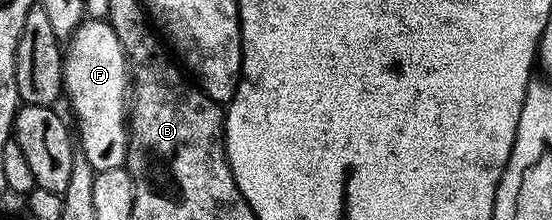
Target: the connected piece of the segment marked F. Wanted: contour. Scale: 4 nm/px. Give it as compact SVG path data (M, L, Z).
M85 18L79 29L71 39L67 40L63 48L64 56L64 90L72 102L72 111L76 114L76 123L80 126L78 131L78 147L90 161L96 171L118 169L125 166L128 157L128 125L126 122L126 92L130 87L130 72L128 58L124 56L122 45L114 33L114 29L103 19Z

